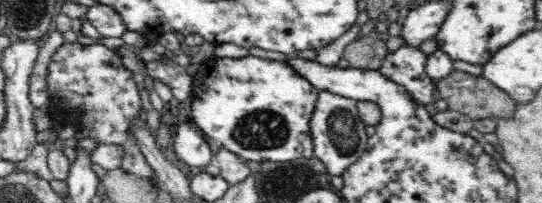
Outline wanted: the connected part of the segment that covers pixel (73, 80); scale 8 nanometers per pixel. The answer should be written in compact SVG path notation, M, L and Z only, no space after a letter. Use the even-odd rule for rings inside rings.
M76 42L60 45L50 57L46 72L46 83L49 101L47 107L52 112L54 125L70 126L75 132L88 131L90 138L97 142L97 145L115 145L123 153L121 168L134 177L144 181L153 181L156 177L152 165L146 160L142 148L136 142L136 134L130 132L130 126L135 120L146 122L144 110L140 101L140 91L132 78L130 70L122 64L115 51L110 51L104 44L80 45Z

